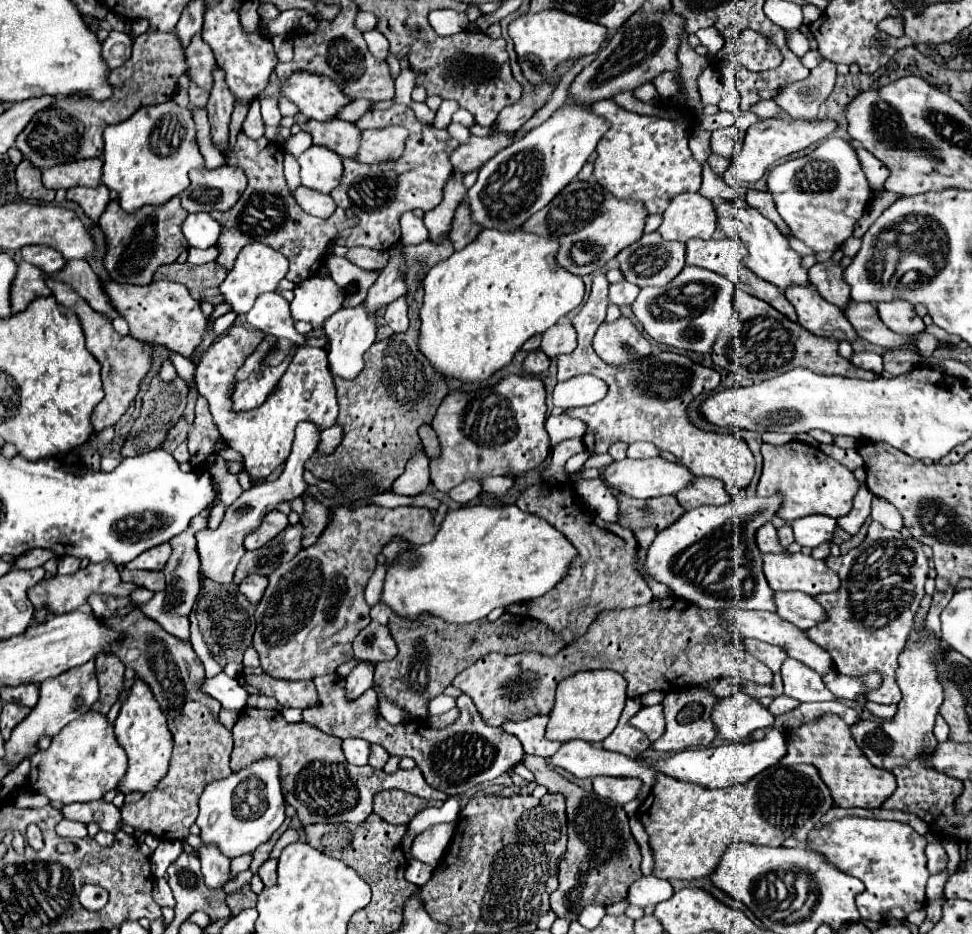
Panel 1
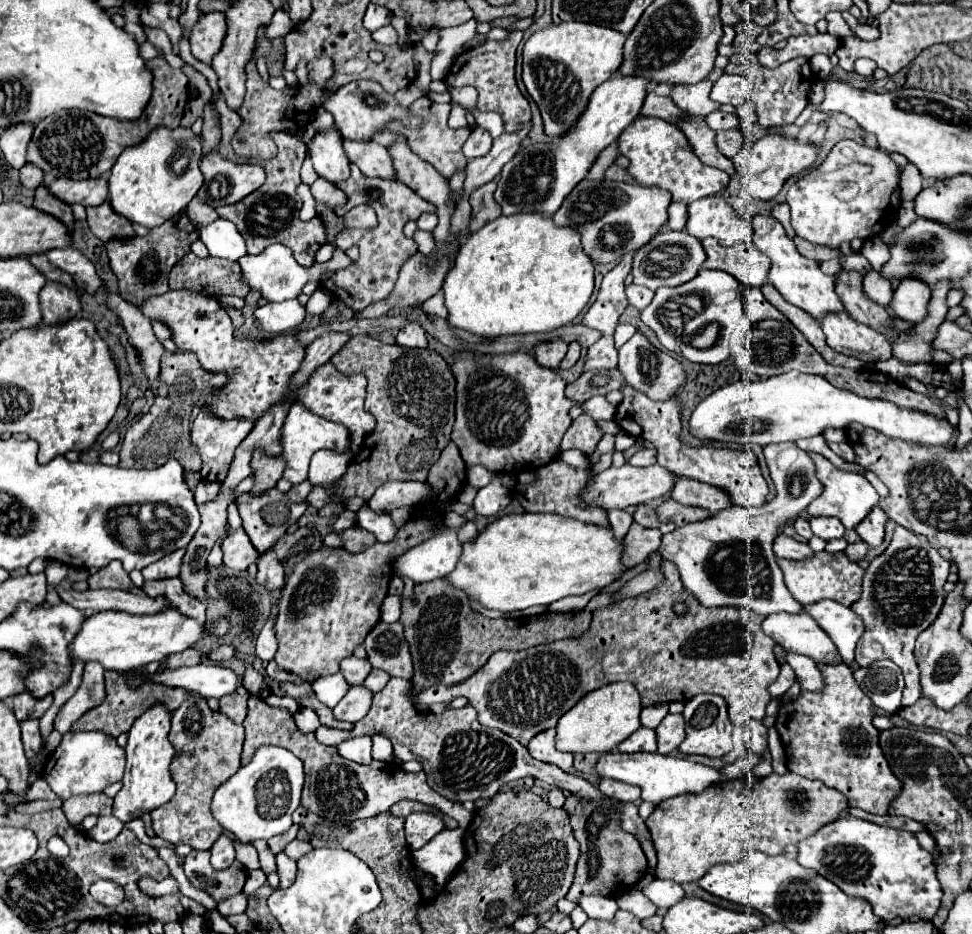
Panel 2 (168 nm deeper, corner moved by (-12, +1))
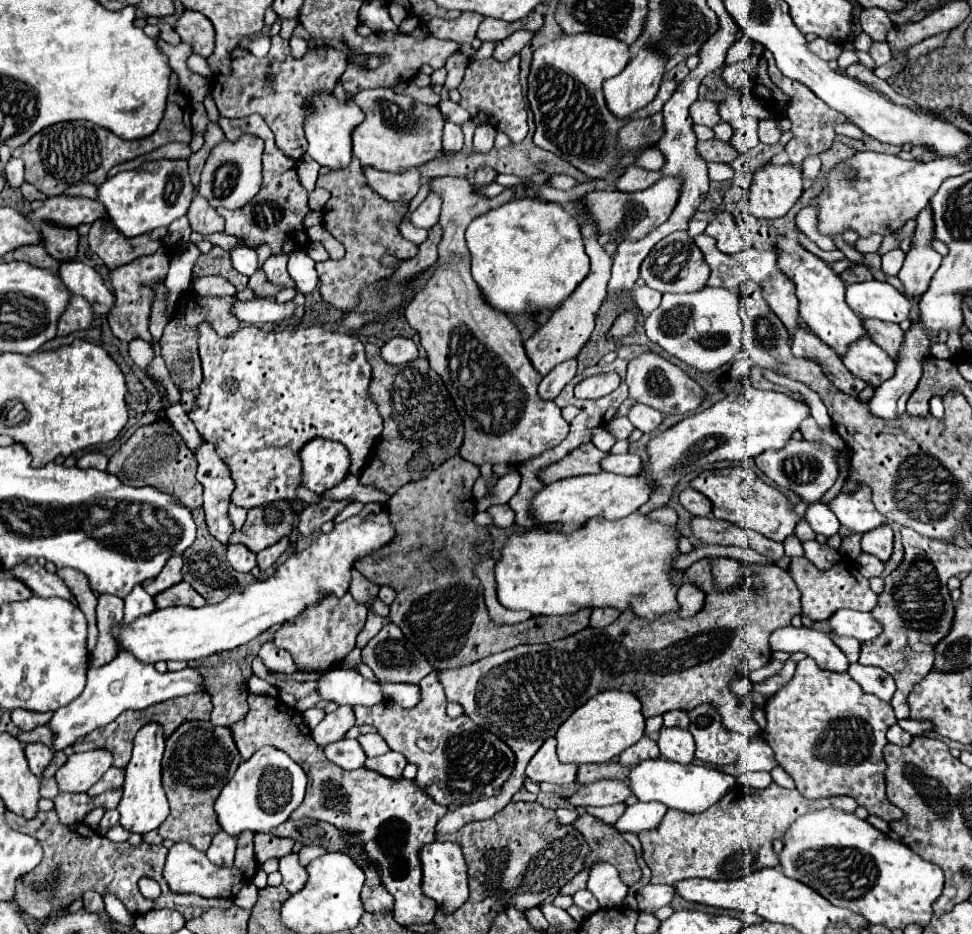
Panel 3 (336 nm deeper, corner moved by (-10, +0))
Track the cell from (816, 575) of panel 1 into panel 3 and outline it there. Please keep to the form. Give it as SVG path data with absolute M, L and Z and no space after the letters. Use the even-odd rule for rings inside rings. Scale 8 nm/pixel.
M805 557L791 559L789 571L791 579L797 583L797 589L801 591L801 613L811 617L813 621L823 621L829 615L833 615L837 609L855 609L855 611L871 611L877 603L877 595L869 587L869 579L863 577L853 563L847 559L841 559L831 569L821 571L813 567L811 561Z

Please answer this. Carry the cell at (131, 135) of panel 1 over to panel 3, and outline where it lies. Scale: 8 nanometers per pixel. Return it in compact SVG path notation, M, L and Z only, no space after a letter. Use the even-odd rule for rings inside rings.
M187 159L145 161L135 171L121 171L99 187L97 199L107 207L107 215L117 231L125 237L137 237L157 227L167 227L187 213L195 195L195 185L189 177Z

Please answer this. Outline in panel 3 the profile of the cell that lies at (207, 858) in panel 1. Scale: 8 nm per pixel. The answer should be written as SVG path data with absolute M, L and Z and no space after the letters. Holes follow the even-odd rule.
M219 833L219 835L213 837L211 847L207 849L207 857L209 857L209 861L215 863L217 867L231 867L235 849L237 849L235 837L231 837L231 835L227 835L227 833Z

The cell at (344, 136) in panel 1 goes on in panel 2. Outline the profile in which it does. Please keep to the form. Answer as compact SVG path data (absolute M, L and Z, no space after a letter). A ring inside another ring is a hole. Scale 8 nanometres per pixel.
M343 140L345 152L349 154L349 160L369 178L383 178L383 180L395 180L395 166L393 158L389 156L387 148L371 142L365 146L365 142L349 142Z

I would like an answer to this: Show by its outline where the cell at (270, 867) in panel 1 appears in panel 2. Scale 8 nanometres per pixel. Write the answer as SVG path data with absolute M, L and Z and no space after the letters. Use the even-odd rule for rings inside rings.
M283 852L277 854L277 874L281 878L279 888L287 888L295 882L295 874L297 874L297 862L287 858Z

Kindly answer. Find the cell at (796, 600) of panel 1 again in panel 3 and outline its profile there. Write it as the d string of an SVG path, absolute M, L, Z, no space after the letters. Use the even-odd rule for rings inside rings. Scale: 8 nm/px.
M839 609L827 619L827 625L837 637L855 637L857 641L869 641L881 633L881 625L871 617L871 613L859 613L851 609Z

